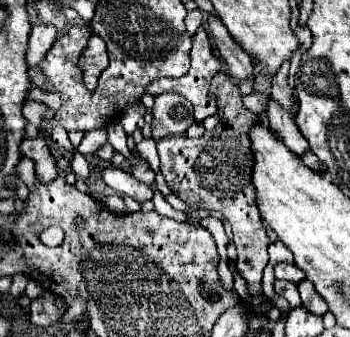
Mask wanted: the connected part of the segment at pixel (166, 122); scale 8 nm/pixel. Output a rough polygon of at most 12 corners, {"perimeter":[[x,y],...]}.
{"perimeter":[[174,91],[156,95],[154,141],[184,135],[194,109]]}

